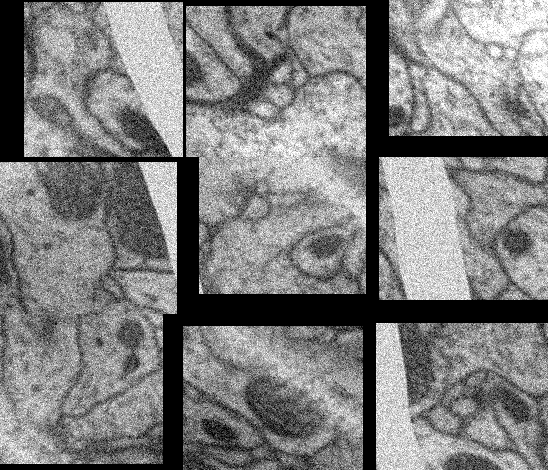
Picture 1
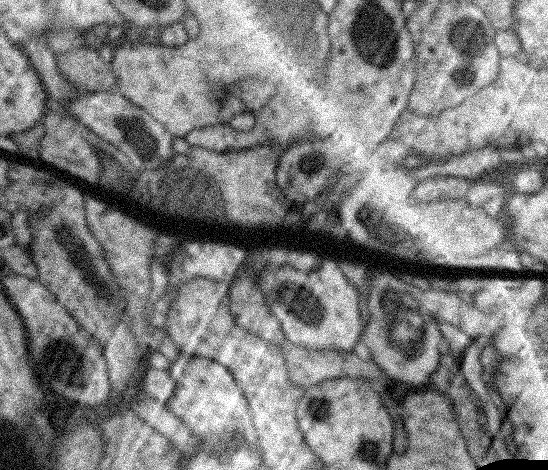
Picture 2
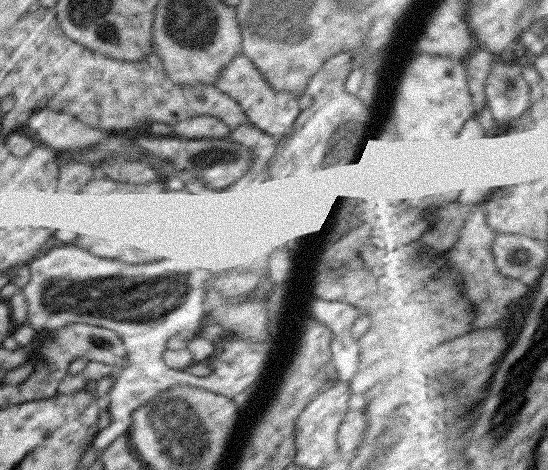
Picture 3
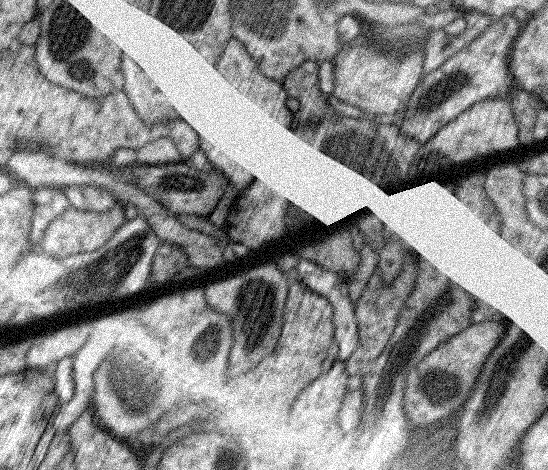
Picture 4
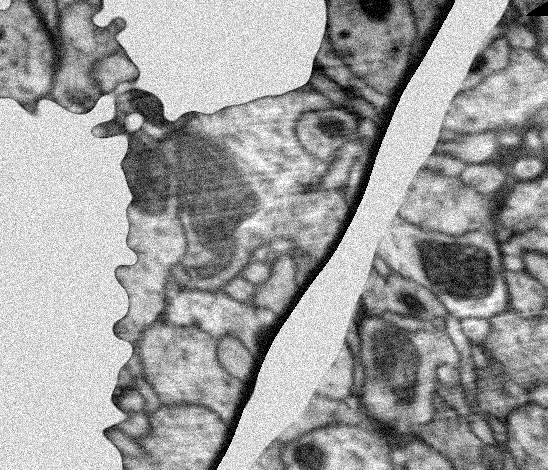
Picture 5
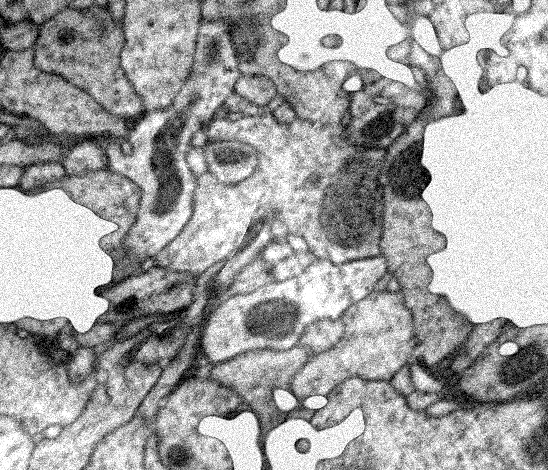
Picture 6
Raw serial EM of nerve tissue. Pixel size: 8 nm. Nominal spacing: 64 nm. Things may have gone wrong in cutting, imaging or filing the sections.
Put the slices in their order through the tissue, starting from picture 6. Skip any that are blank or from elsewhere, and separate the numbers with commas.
6, 1, 5, 2, 4, 3

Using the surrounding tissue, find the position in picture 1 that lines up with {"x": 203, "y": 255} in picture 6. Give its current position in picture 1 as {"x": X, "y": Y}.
{"x": 521, "y": 372}

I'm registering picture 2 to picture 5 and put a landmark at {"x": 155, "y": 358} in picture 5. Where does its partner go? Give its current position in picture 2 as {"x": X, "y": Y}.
{"x": 169, "y": 314}

